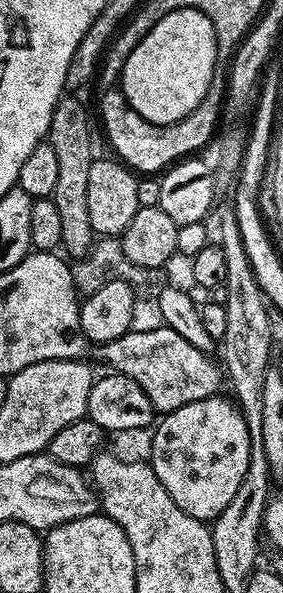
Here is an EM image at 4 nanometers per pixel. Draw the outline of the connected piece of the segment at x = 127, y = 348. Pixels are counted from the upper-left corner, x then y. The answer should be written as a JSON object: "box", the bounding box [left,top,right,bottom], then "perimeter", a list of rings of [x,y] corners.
{"box":[99,325,222,413],"perimeter":[[[163,325],[152,327],[149,331],[133,329],[120,339],[99,344],[100,359],[109,363],[111,370],[117,375],[130,377],[130,381],[138,381],[142,389],[150,397],[153,408],[157,412],[167,413],[182,405],[190,405],[190,401],[202,401],[217,394],[221,389],[222,367],[209,352],[194,349],[186,337],[174,333],[174,329]]]}

